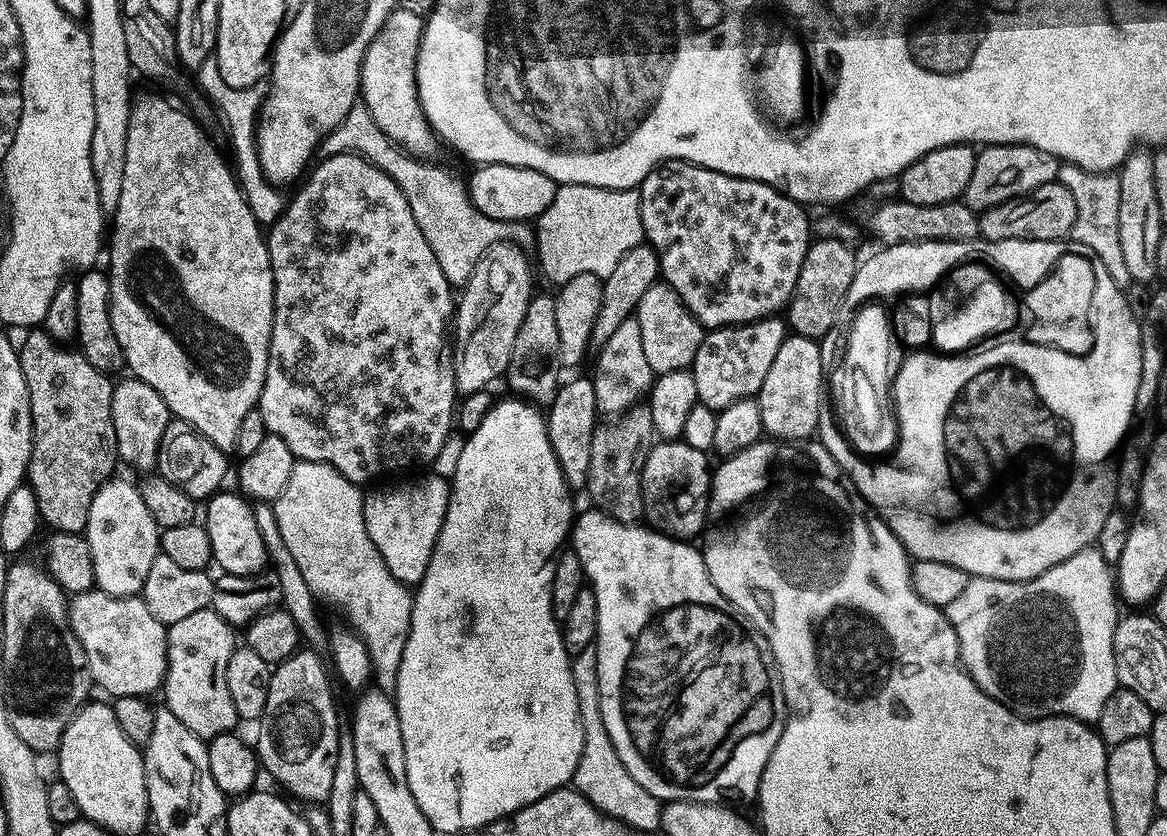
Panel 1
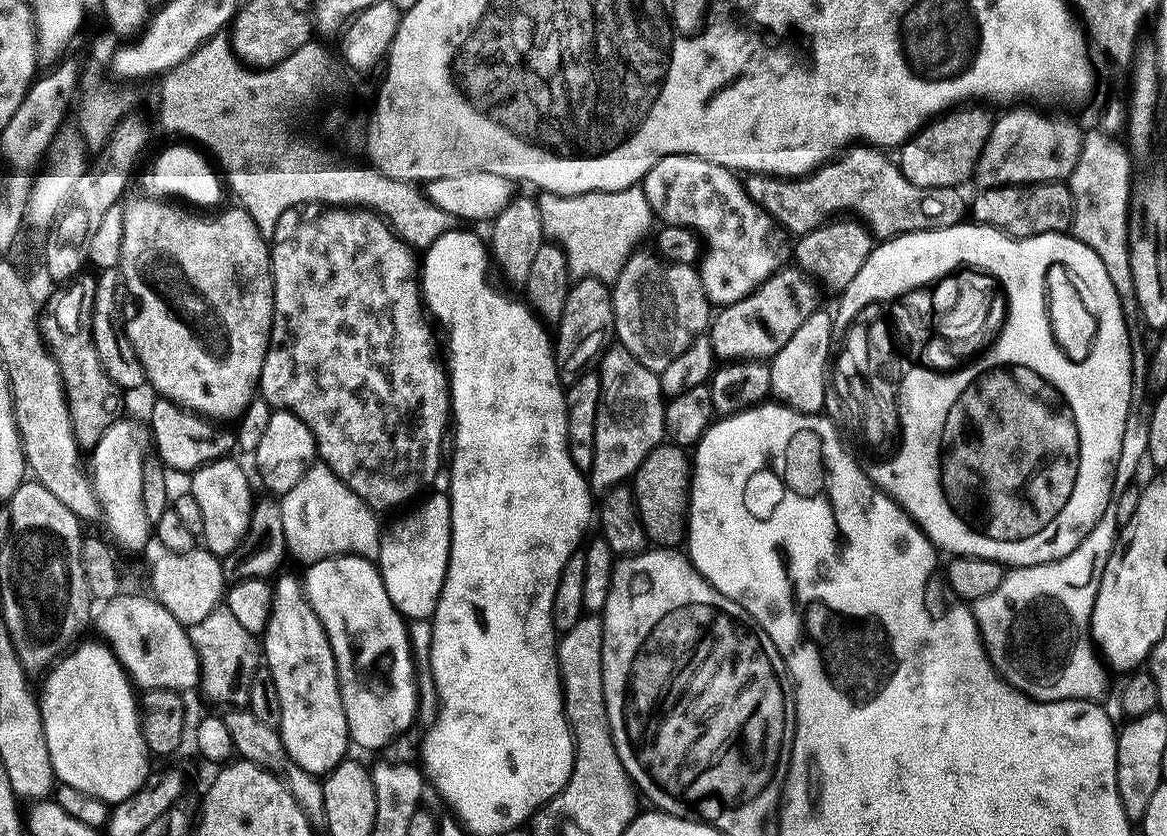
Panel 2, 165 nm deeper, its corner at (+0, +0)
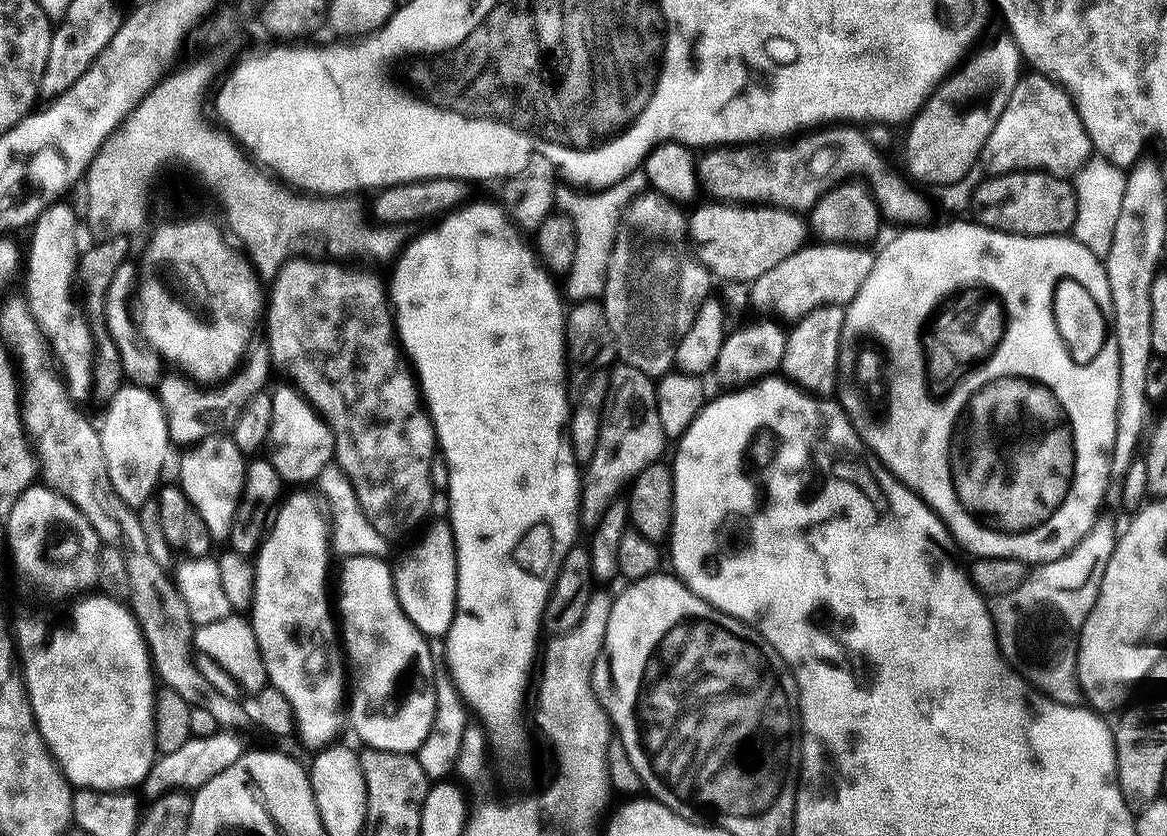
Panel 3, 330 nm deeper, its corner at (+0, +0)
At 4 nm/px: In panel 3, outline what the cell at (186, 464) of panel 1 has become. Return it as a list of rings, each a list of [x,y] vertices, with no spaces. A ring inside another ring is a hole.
[[[253,343],[248,348],[242,366],[236,368],[227,380],[215,386],[197,383],[189,375],[166,374],[160,379],[158,395],[168,423],[168,438],[173,445],[191,446],[211,436],[227,436],[231,433],[234,422],[238,422],[238,414],[254,394],[265,391],[269,387],[268,379],[272,376],[274,365],[267,343]]]

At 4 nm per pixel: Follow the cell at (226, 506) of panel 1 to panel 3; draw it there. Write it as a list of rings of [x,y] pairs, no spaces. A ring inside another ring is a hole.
[[[231,435],[211,436],[202,442],[191,445],[180,460],[180,480],[178,486],[192,503],[192,510],[206,522],[213,541],[220,542],[228,535],[233,535],[236,527],[236,511],[240,495],[244,489],[245,453],[234,446]]]

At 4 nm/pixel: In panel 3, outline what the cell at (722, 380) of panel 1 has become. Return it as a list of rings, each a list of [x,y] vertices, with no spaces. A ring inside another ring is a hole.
[[[815,243],[800,248],[790,258],[774,266],[774,270],[767,271],[758,280],[751,281],[754,307],[770,308],[785,316],[788,322],[795,322],[827,304],[847,306],[859,296],[875,270],[877,253],[871,252],[871,247],[868,246]]]

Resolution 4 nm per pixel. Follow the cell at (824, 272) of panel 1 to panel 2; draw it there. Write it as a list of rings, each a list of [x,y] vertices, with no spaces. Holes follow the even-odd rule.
[[[836,218],[799,237],[794,244],[794,260],[800,271],[817,285],[825,284],[830,291],[840,294],[846,286],[850,286],[850,282],[854,282],[854,274],[862,270],[873,247],[874,237],[863,224],[852,218]]]

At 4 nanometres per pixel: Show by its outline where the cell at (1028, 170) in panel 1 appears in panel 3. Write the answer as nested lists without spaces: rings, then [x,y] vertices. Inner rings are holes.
[[[1024,74],[1014,88],[1014,94],[1010,94],[1010,102],[1006,102],[994,130],[990,130],[982,162],[994,176],[1035,170],[1068,178],[1079,172],[1093,152],[1086,126],[1082,126],[1076,103],[1067,92],[1046,76]]]

